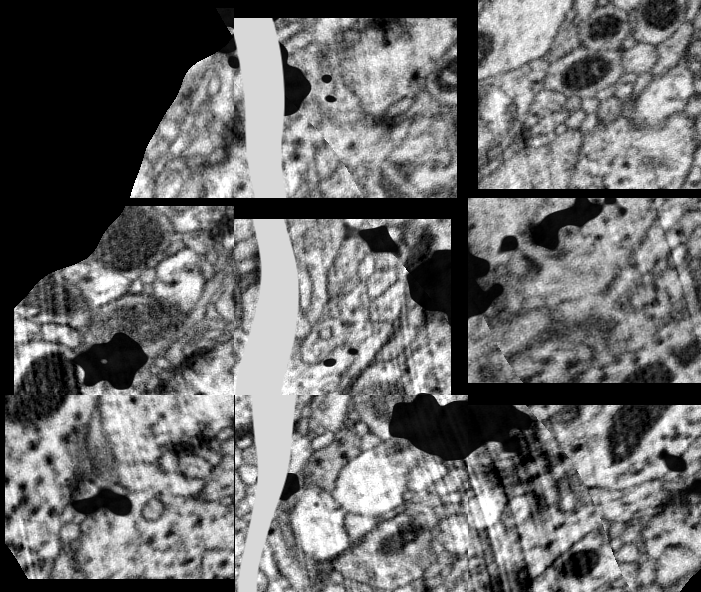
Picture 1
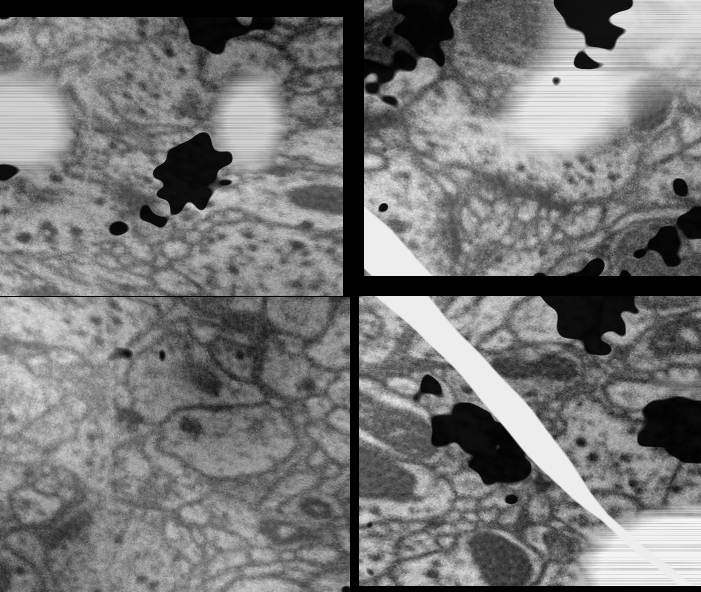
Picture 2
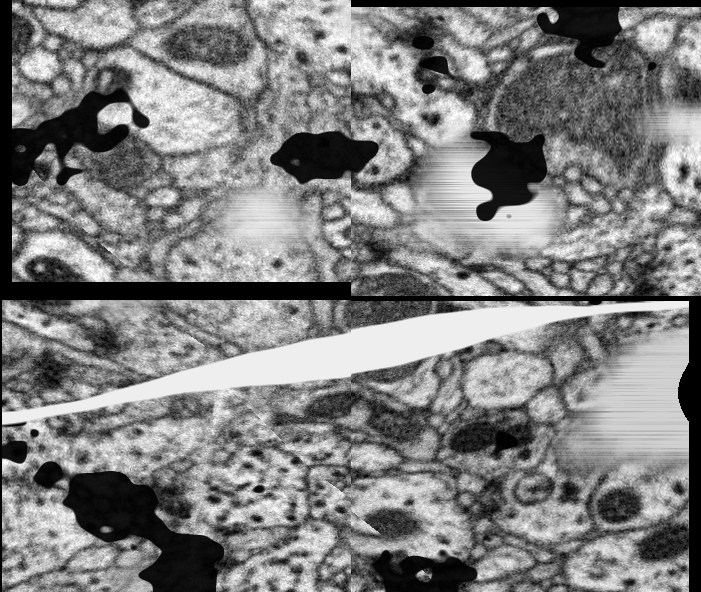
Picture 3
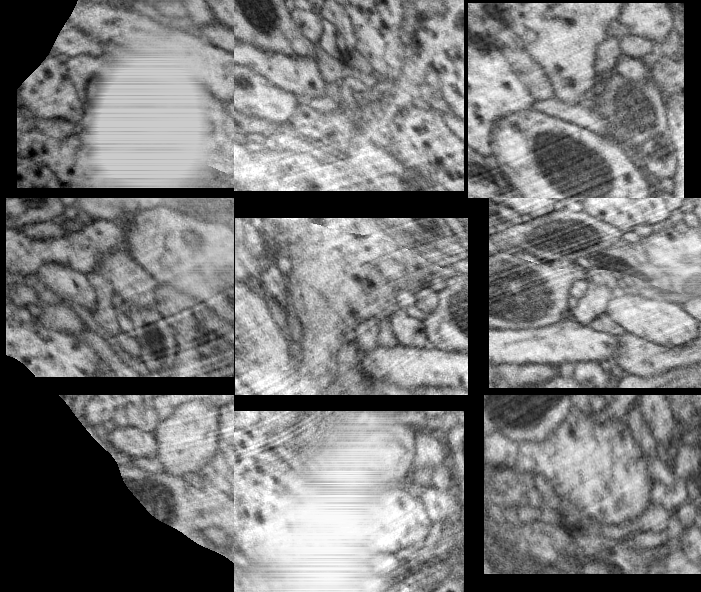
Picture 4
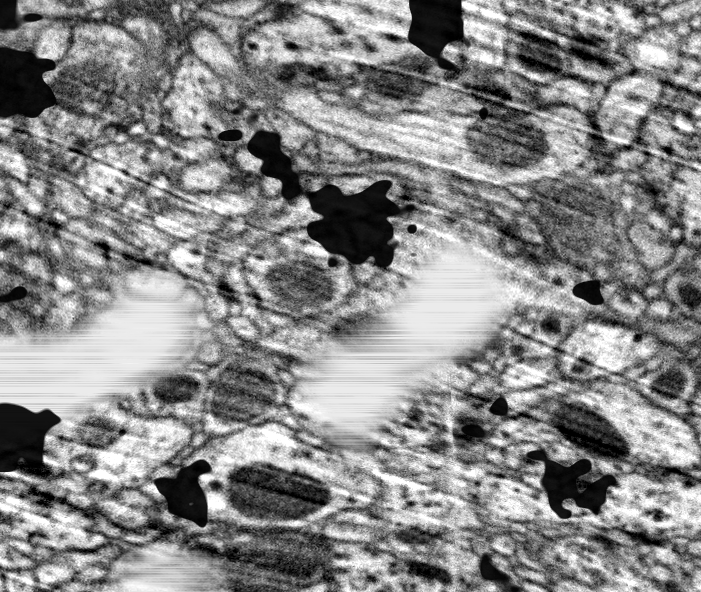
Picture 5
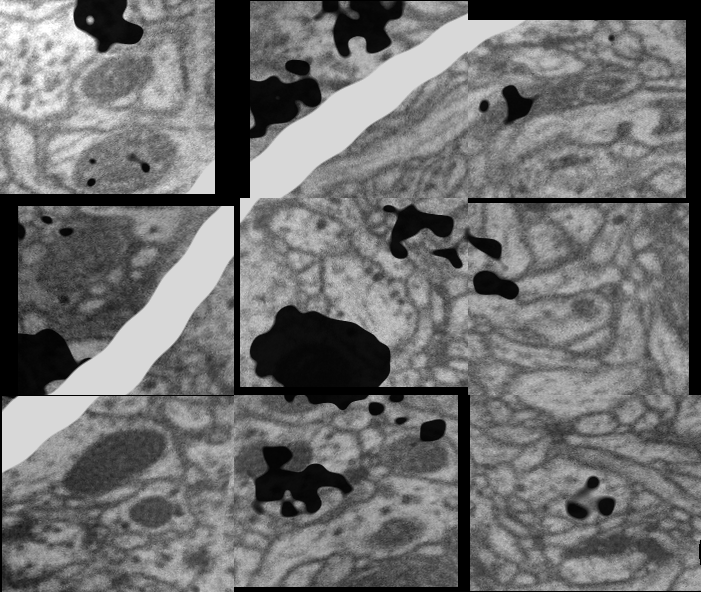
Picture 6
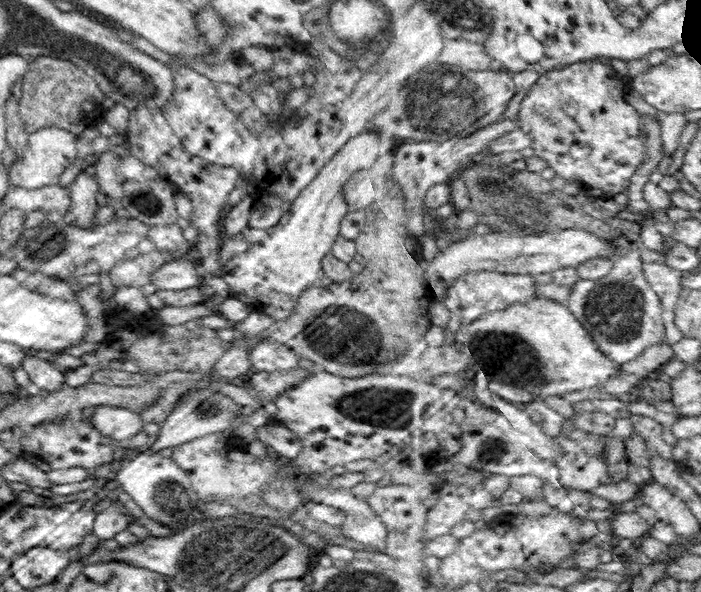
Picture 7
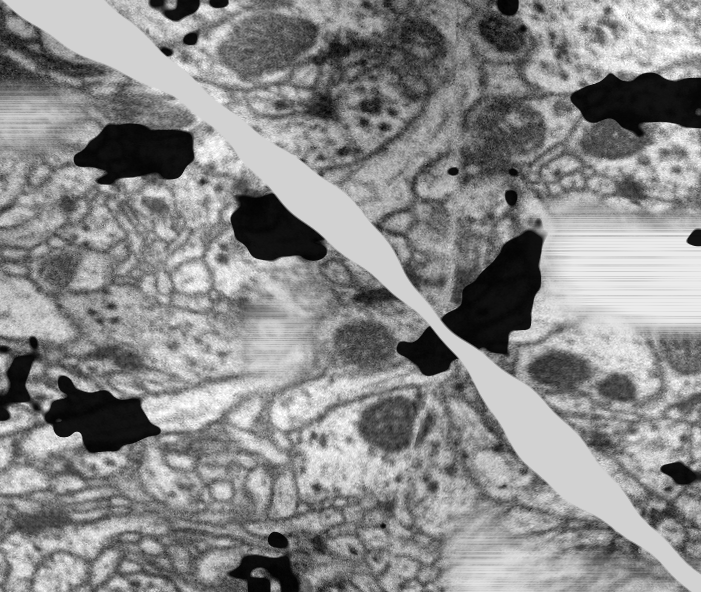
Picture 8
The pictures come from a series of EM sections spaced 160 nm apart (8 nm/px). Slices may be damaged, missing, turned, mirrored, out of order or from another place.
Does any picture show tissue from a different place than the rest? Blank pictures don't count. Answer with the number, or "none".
none

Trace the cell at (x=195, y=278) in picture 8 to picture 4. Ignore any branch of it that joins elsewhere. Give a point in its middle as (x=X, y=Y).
(x=641, y=356)

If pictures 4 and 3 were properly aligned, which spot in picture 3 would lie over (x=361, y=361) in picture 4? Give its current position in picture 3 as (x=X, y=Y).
(x=317, y=186)

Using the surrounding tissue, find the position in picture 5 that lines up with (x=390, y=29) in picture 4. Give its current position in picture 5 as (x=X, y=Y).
(x=493, y=494)

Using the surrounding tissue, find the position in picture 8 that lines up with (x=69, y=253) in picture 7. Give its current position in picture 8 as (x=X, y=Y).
(x=93, y=263)

